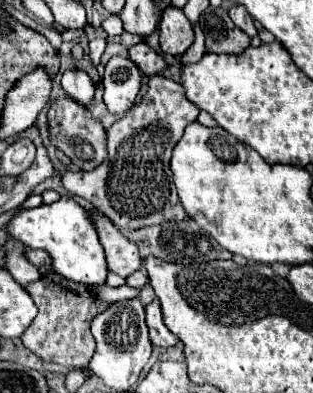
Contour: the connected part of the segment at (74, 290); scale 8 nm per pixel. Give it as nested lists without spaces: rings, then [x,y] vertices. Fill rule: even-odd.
[[[54,271],[44,273],[36,283],[28,283],[26,291],[34,299],[38,315],[36,321],[22,333],[24,347],[44,361],[86,369],[94,353],[94,337],[90,333],[90,323],[98,313],[106,311],[110,303],[96,299],[92,295],[90,285],[66,281]]]

